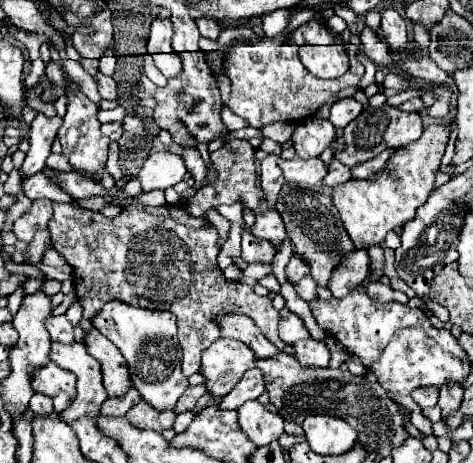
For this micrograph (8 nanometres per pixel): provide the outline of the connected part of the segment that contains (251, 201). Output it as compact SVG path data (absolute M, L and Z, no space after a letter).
M231 140L227 142L227 146L211 152L211 162L217 170L217 182L205 182L191 200L185 202L185 210L187 214L191 214L193 218L203 218L207 220L207 210L209 208L217 208L221 204L237 204L241 202L245 210L251 210L253 214L257 214L259 206L261 206L261 186L257 184L257 168L255 168L255 150L247 140Z

